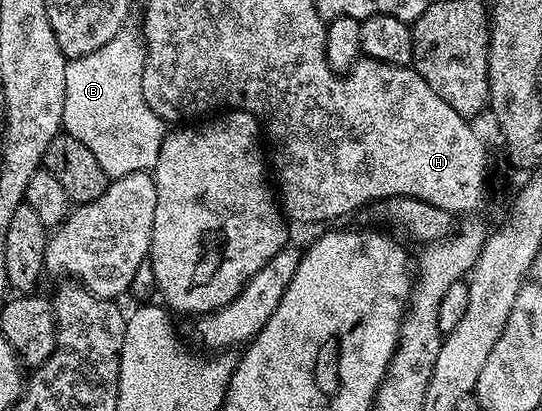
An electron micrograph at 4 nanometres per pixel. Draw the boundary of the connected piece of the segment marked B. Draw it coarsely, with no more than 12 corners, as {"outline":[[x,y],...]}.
{"outline":[[140,24],[66,62],[62,128],[111,179],[167,130]]}

